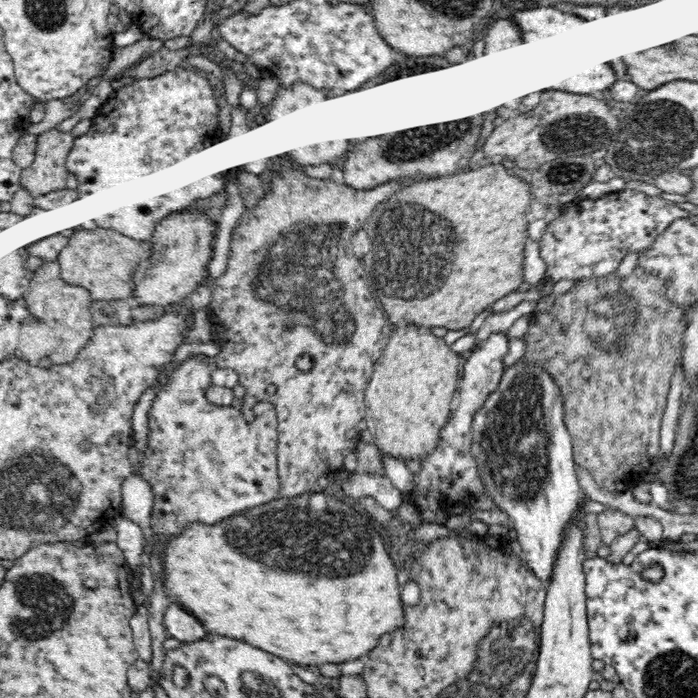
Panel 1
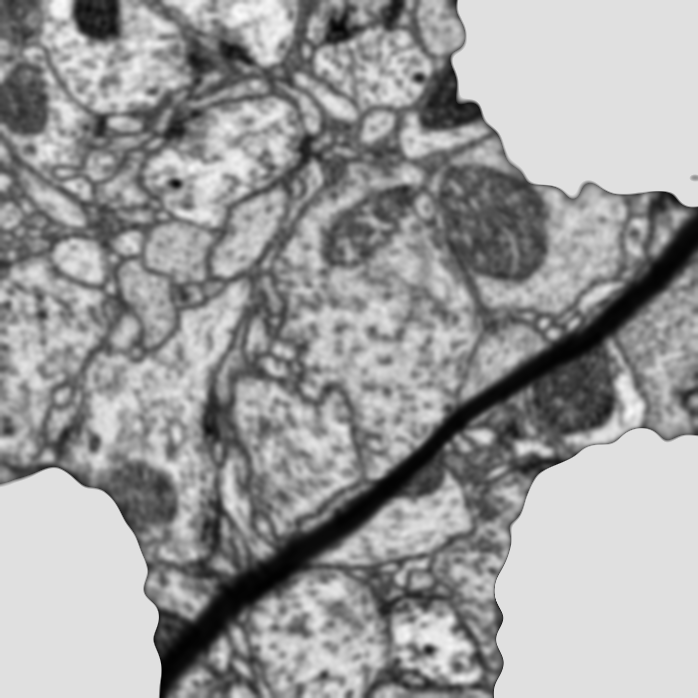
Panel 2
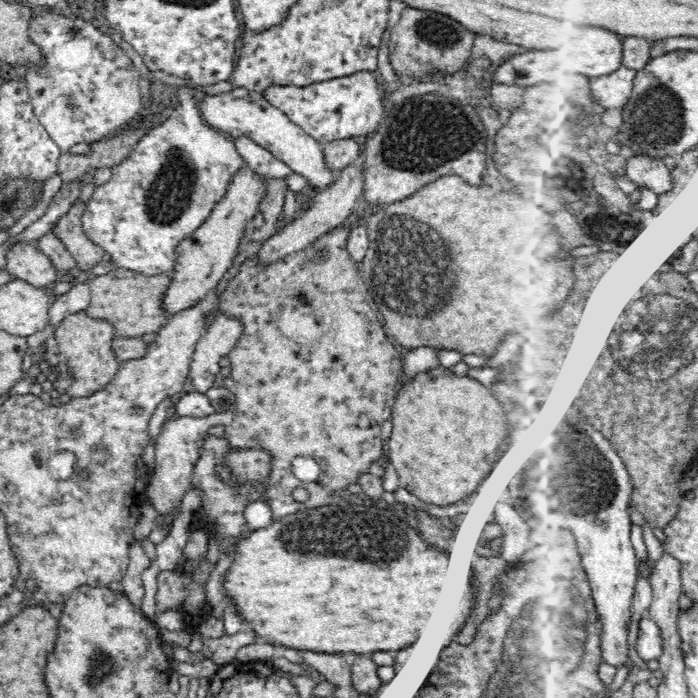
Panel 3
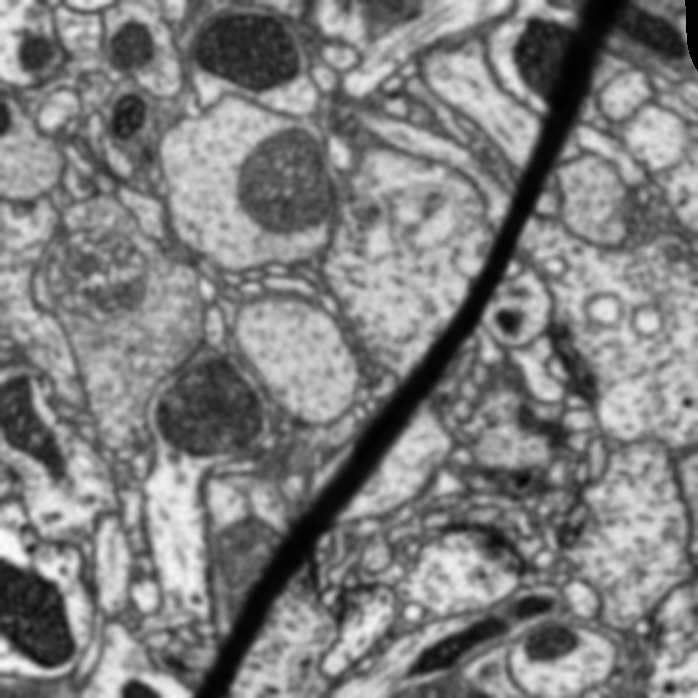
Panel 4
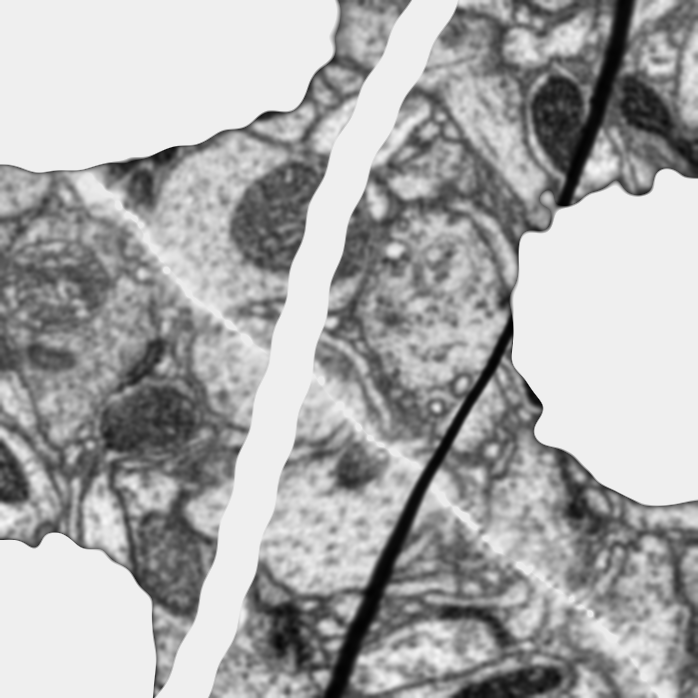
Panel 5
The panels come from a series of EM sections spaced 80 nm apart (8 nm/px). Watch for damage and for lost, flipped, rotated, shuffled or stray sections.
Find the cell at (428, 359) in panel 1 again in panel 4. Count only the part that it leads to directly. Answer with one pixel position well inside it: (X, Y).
(301, 356)

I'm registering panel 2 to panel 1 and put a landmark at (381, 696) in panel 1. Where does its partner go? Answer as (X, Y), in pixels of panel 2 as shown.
(449, 578)

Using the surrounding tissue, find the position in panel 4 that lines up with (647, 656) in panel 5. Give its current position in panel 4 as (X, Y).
(635, 558)

